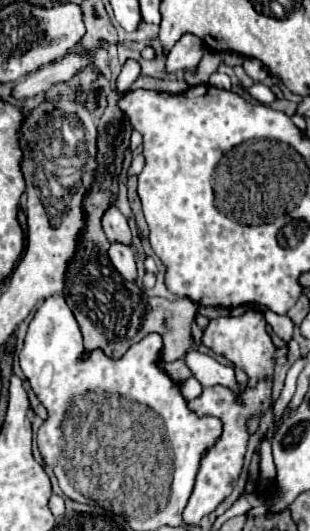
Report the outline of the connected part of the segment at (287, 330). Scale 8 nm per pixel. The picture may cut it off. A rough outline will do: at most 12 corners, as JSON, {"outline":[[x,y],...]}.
{"outline":[[266,310],[264,318],[282,340],[292,338],[294,322]]}

